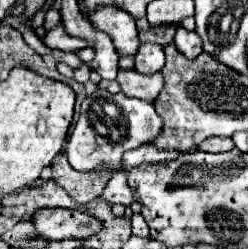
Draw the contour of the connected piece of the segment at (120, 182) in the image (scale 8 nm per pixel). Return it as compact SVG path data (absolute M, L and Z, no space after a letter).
M116 171L112 173L110 181L106 183L104 187L104 193L102 193L102 199L108 201L110 205L114 203L122 203L122 205L130 205L134 201L134 195L126 183L126 173L124 171Z

